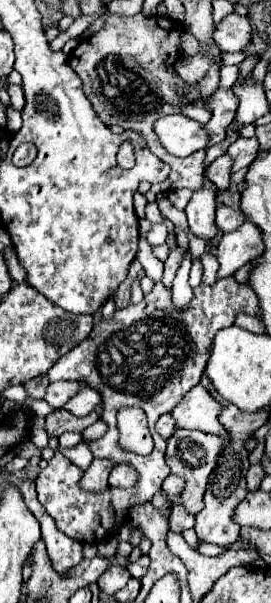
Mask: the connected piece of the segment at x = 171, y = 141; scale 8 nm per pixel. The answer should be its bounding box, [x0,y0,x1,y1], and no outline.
[156,114,210,156]

